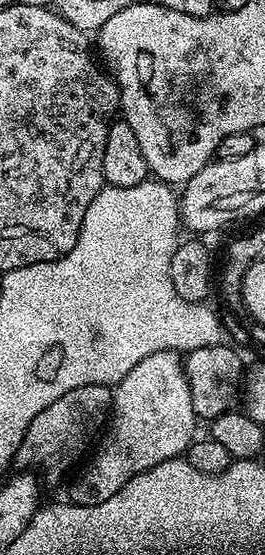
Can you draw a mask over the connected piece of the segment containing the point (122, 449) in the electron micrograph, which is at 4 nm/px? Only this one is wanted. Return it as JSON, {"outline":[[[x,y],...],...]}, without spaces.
{"outline":[[[159,352],[142,358],[142,362],[115,385],[108,440],[99,441],[100,449],[98,444],[84,473],[76,484],[69,486],[67,499],[78,506],[98,506],[98,502],[114,498],[130,478],[167,460],[183,457],[197,435],[196,424],[198,417],[190,398],[181,353]]]}

